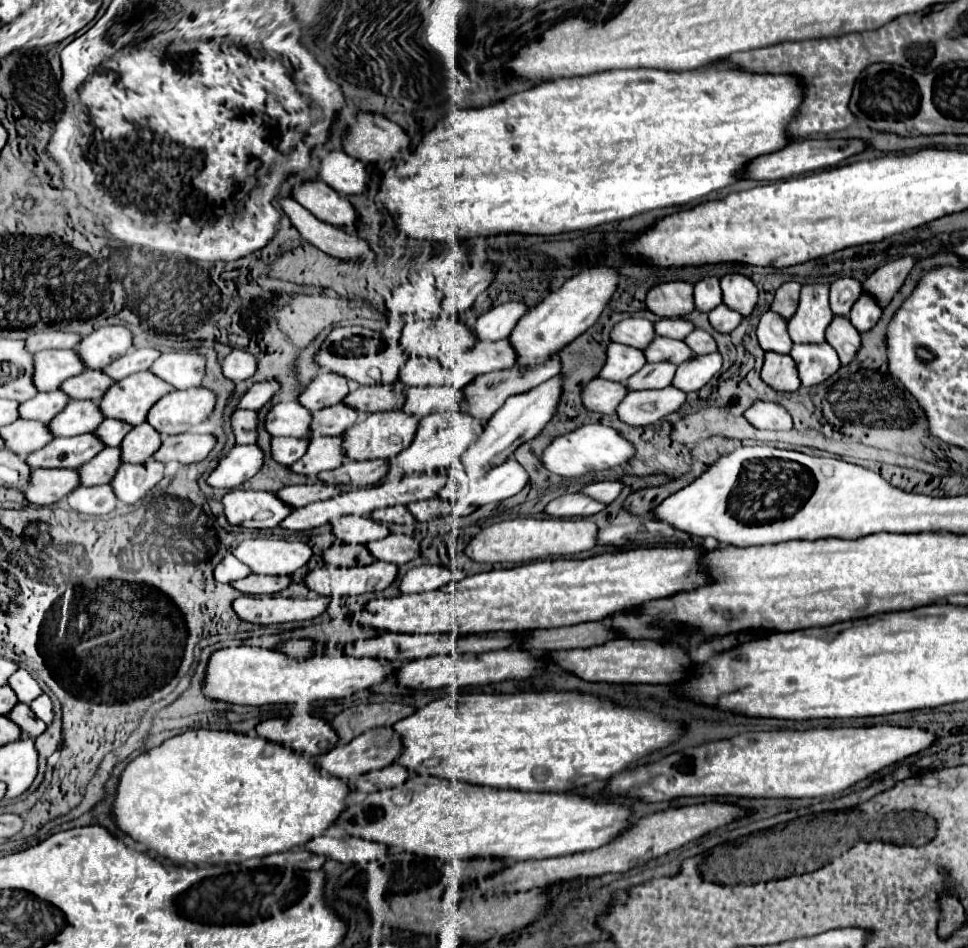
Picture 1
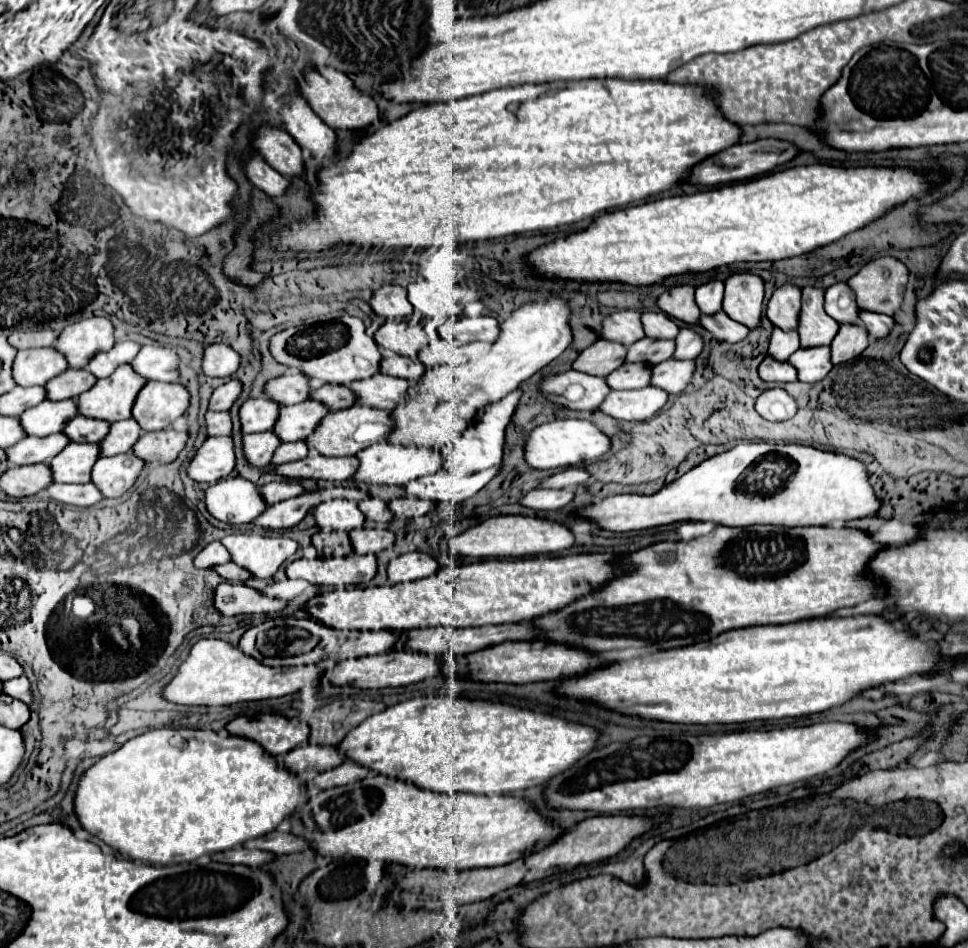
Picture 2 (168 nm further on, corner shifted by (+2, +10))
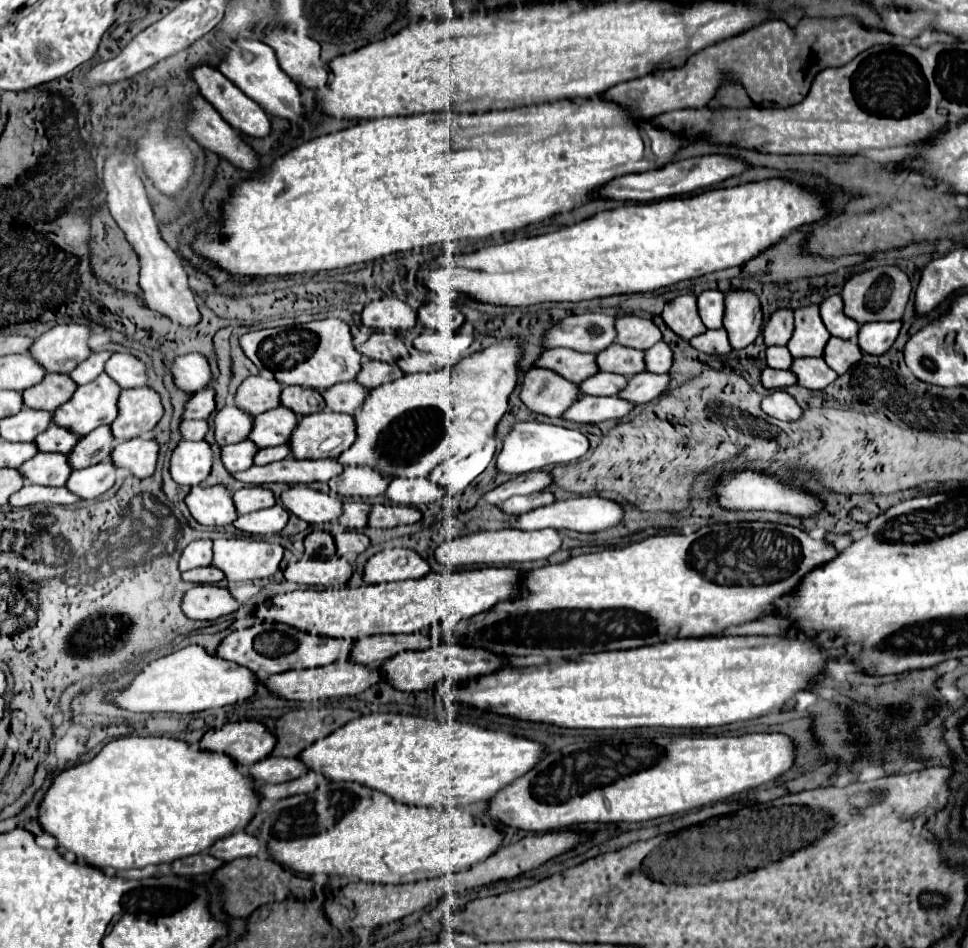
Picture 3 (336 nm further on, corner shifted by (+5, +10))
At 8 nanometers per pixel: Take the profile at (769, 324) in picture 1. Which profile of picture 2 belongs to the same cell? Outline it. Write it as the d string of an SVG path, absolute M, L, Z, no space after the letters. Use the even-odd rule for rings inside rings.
M773 327L769 341L769 355L779 361L787 361L789 355L795 353L795 349L799 349L799 333L793 329L783 331L779 327Z

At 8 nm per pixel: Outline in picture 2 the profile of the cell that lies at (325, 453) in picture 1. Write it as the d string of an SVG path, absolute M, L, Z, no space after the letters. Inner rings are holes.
M295 441L295 443L281 443L279 451L273 455L273 465L283 465L291 461L301 461L311 453L307 441Z

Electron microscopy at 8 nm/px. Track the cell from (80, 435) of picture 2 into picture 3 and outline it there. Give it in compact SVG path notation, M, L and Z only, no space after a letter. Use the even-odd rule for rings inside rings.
M50 425L44 433L40 433L34 439L34 445L42 453L66 453L66 451L72 451L76 443L78 443L76 435L68 435L68 431L56 425Z

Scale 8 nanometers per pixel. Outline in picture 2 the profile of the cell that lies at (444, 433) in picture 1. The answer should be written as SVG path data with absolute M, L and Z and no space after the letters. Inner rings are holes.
M375 443L361 451L359 455L361 467L355 475L357 481L371 485L405 485L417 477L437 473L443 467L443 453L433 447L417 447L417 445L393 445L393 443Z

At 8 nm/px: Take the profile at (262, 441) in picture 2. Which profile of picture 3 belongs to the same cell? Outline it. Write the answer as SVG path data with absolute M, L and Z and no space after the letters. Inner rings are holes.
M250 439L246 441L240 441L236 445L226 445L222 449L222 463L224 467L230 471L230 473L236 473L236 471L244 471L252 465L252 455L256 453L258 449L254 447L254 443Z

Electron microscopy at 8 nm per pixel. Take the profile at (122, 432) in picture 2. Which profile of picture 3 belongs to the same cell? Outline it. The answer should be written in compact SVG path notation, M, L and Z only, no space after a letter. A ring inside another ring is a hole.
M108 425L98 427L90 435L78 439L74 449L68 453L68 465L72 469L84 469L96 463L102 463L108 459L112 447L114 447L114 437Z

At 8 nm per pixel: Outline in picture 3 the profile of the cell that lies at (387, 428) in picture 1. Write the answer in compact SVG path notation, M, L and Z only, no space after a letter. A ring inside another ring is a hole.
M320 411L304 415L294 427L288 447L296 459L336 457L356 441L352 415Z

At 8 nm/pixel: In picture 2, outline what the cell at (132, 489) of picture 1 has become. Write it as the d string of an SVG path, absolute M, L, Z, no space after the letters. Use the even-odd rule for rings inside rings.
M133 451L113 457L101 457L93 467L91 481L95 481L105 497L121 497L133 487L143 467L145 461L139 459Z

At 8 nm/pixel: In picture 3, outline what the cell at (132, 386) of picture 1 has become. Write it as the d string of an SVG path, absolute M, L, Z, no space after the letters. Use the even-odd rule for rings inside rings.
M98 375L94 381L80 385L72 399L52 413L52 421L54 425L84 437L96 427L110 425L112 419L116 419L118 395L120 387L116 387L108 375Z

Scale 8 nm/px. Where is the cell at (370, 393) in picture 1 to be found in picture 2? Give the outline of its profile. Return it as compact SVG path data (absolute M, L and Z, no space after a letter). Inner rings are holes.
M325 383L321 387L317 387L313 391L313 399L325 403L331 409L347 409L351 405L355 405L355 401L359 399L355 395L355 391L351 391L347 385L335 385L335 383Z

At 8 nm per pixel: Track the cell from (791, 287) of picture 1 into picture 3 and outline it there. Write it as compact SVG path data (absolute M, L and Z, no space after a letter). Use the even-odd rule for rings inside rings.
M778 309L764 327L764 345L786 345L794 331L794 313L790 309Z

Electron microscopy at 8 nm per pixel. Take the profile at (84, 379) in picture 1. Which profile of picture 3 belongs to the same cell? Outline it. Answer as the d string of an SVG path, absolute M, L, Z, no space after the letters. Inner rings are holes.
M48 373L38 385L26 389L22 393L22 399L24 399L24 405L30 409L42 409L52 413L56 407L64 405L74 391L76 391L76 385L72 383L72 379L68 379L68 375Z

